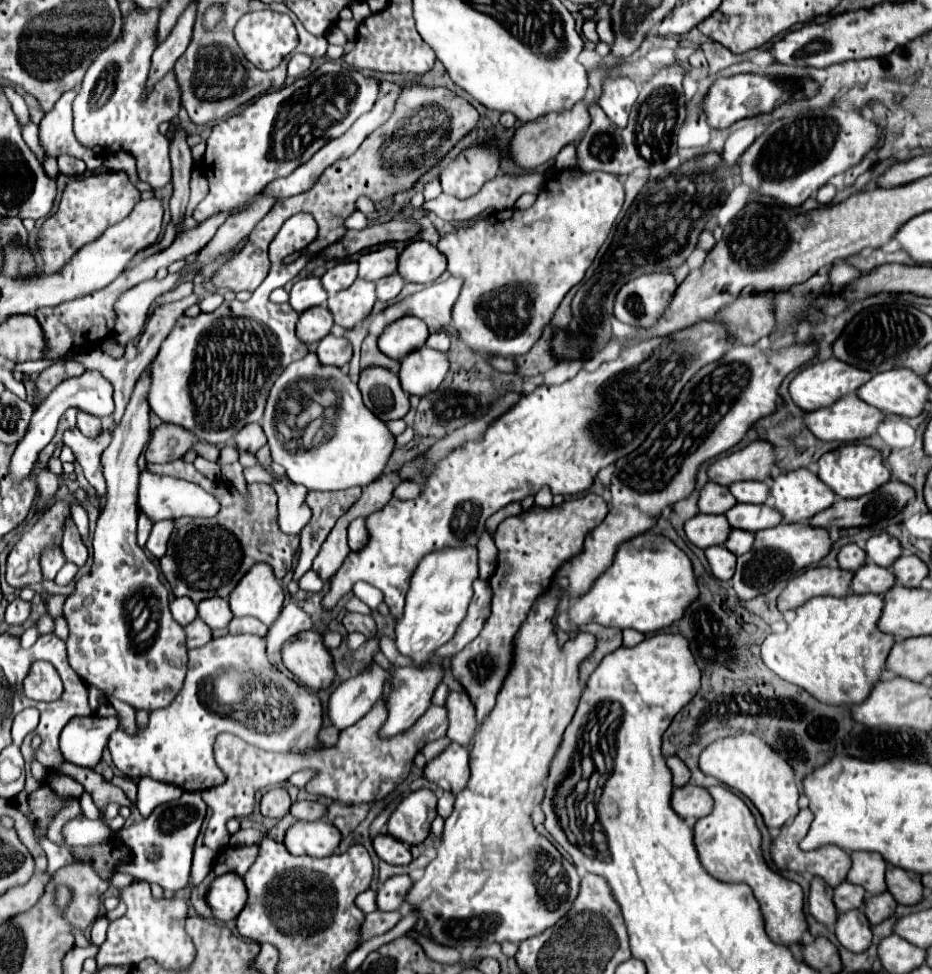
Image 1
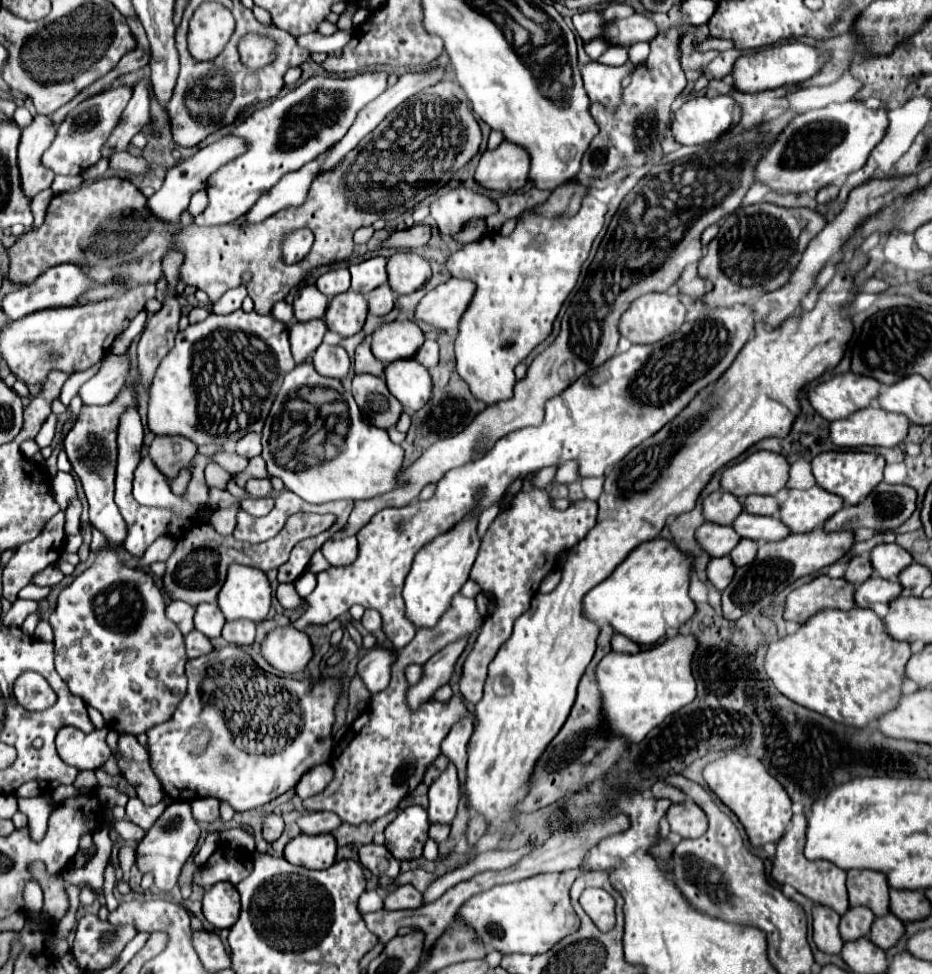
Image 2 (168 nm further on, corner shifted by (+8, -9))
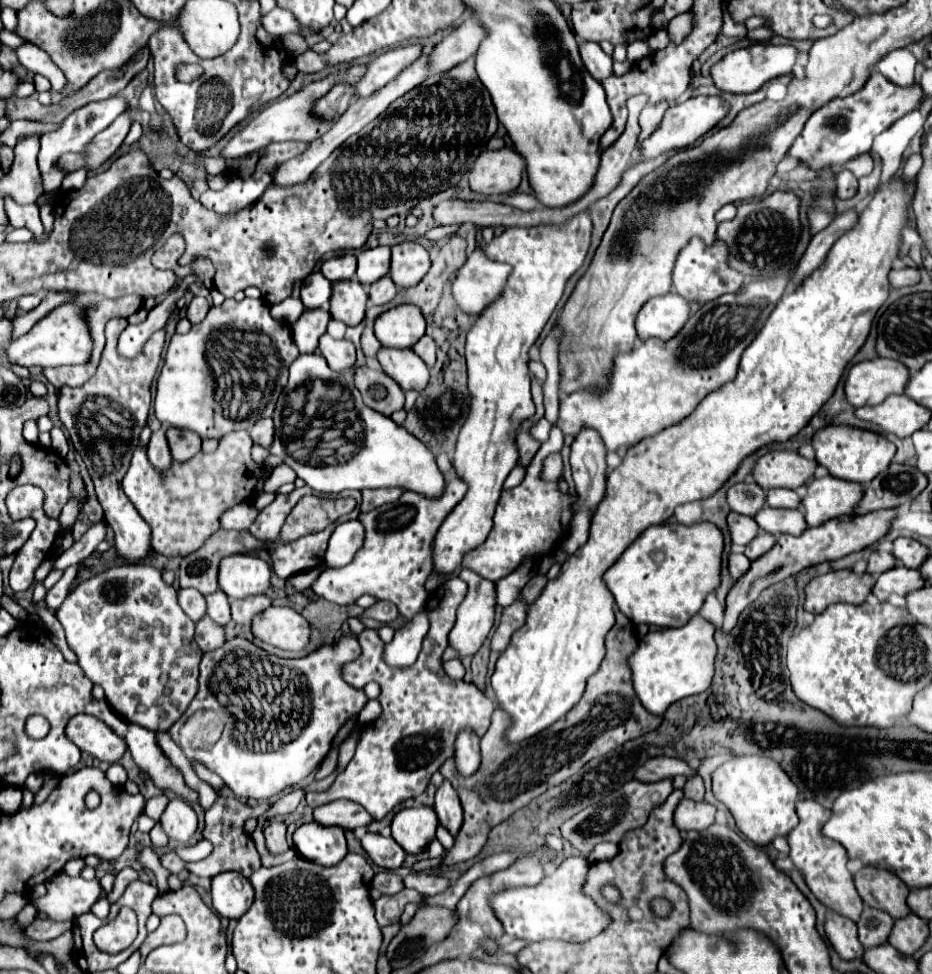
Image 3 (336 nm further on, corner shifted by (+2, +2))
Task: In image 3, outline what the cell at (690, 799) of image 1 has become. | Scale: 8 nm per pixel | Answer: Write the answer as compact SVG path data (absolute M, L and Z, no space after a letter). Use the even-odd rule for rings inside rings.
M682 799L674 811L674 825L680 831L702 831L708 825L714 823L716 807L712 807L706 801L692 801L692 799Z

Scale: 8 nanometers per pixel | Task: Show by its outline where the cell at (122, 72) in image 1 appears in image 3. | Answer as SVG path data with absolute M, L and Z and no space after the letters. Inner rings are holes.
M110 97L110 99L104 99L104 101L94 101L94 103L88 103L80 109L76 109L74 113L70 113L64 123L50 131L50 133L44 133L40 137L40 153L38 153L38 165L40 165L40 173L44 175L44 191L52 191L52 189L58 189L62 179L66 177L66 169L62 169L58 165L58 159L64 155L64 153L84 153L88 143L100 133L104 131L120 113L124 113L128 107L128 101L124 97Z

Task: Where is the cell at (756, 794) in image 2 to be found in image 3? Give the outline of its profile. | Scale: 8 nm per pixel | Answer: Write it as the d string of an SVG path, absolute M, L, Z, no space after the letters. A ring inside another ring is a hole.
M762 755L732 757L712 773L712 791L732 811L738 829L756 845L768 845L774 837L786 837L798 825L798 789L774 759Z

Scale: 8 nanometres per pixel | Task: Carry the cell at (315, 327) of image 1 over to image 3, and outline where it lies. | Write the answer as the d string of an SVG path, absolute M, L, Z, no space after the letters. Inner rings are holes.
M306 309L300 319L292 325L292 337L300 353L312 353L318 349L320 335L326 333L330 313L324 309Z

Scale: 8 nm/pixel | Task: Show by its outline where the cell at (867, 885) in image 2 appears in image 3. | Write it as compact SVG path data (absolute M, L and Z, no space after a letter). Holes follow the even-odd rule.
M862 867L854 875L854 883L862 901L874 909L888 911L894 919L910 913L906 905L908 887L890 871L876 867Z

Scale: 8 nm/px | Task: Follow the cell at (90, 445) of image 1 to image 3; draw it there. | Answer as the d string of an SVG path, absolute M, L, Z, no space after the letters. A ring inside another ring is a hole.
M112 319L106 325L106 347L102 353L102 361L98 365L96 375L86 381L82 387L66 387L60 391L58 415L64 427L70 433L74 449L86 463L90 477L96 487L98 501L104 509L104 521L112 527L116 537L116 555L128 559L142 559L150 551L148 541L148 523L134 509L130 499L120 489L122 477L130 465L130 457L136 449L136 441L140 429L146 425L148 409L150 409L150 385L156 375L160 353L164 347L164 331L156 331L148 345L144 345L144 353L132 361L124 361L116 353L116 341L126 327L126 319Z

